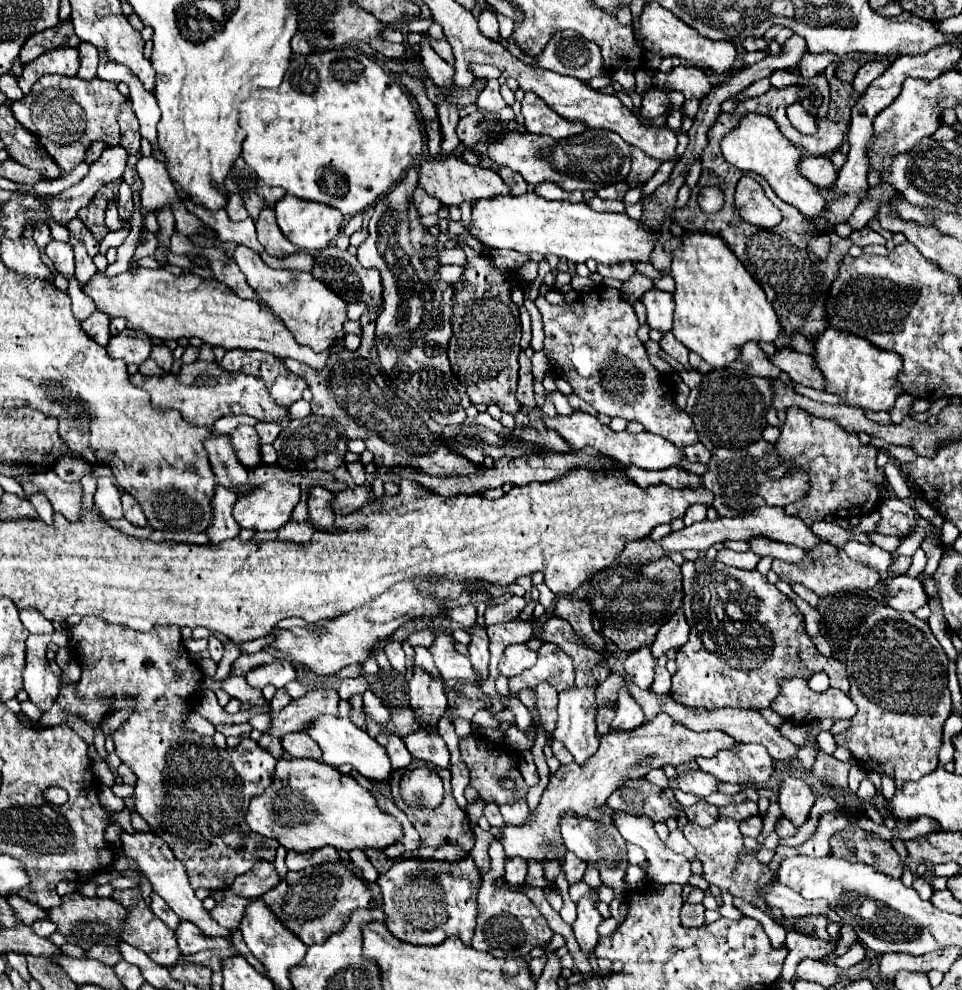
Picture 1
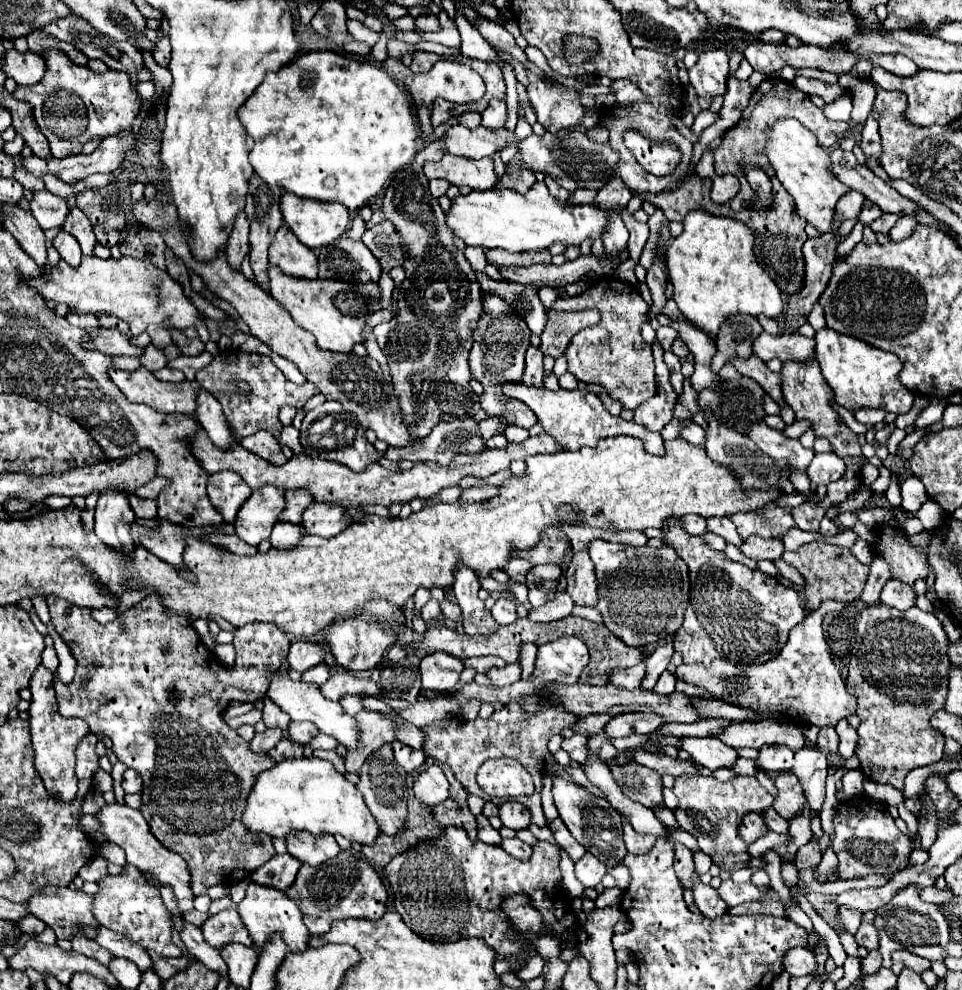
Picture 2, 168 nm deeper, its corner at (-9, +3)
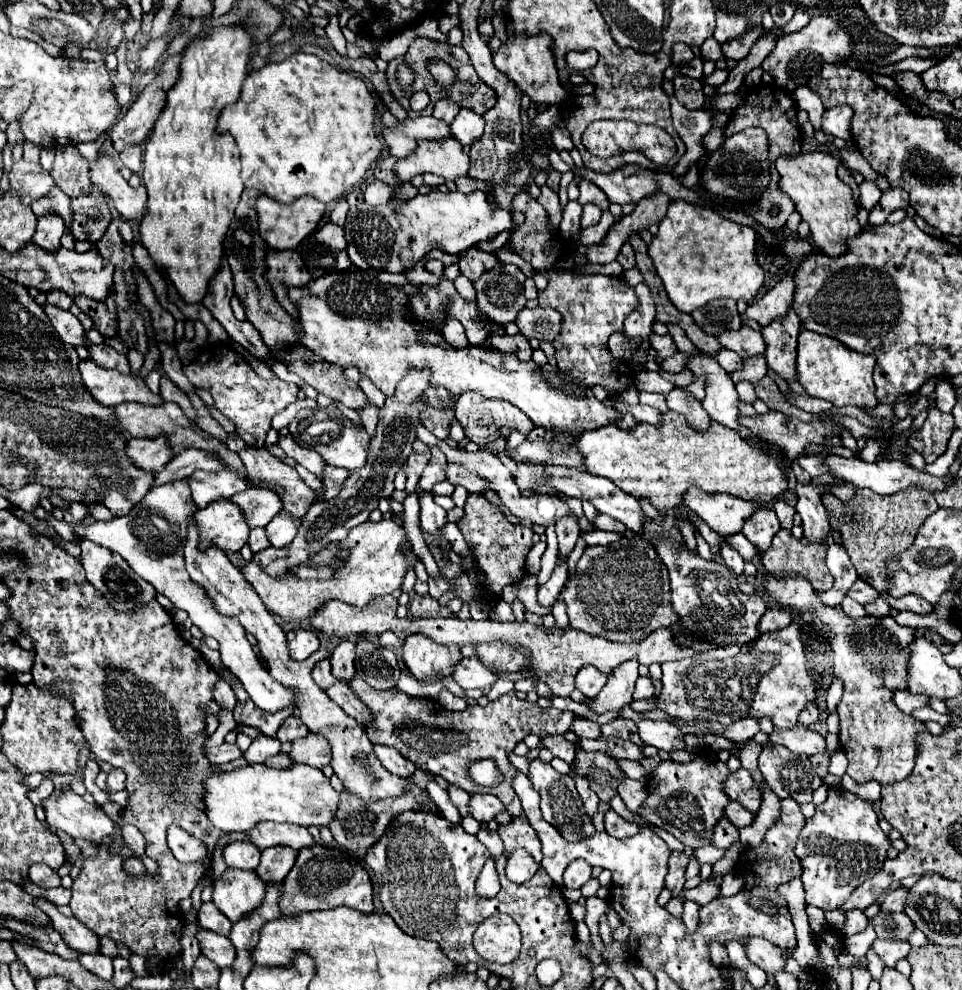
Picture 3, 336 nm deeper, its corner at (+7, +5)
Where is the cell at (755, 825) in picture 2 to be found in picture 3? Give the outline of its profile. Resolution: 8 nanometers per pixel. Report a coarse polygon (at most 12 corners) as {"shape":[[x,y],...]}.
{"shape":[[720,818],[712,844],[730,848],[740,840],[738,828]]}

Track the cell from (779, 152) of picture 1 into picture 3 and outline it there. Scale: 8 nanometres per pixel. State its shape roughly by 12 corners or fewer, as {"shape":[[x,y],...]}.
{"shape":[[830,152],[780,156],[780,190],[828,256],[860,232]]}

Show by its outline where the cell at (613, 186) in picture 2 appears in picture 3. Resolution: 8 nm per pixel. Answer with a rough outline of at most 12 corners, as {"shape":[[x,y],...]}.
{"shape":[[580,180],[580,202],[608,210],[606,194],[590,180]]}

